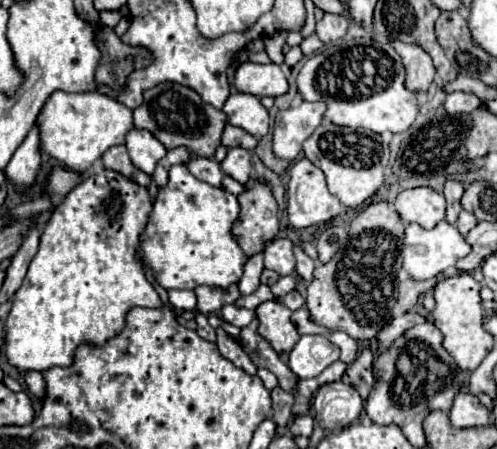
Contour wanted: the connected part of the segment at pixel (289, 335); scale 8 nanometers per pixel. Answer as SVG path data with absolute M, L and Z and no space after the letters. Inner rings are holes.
M267 301L257 307L259 333L273 345L277 353L289 353L299 339L299 333L291 323L291 310L275 301Z

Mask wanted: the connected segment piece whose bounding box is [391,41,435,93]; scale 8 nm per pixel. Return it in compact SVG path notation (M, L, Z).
M391 41L391 45L405 63L405 87L413 93L427 93L435 81L435 67L429 55L419 45L405 45L401 41Z

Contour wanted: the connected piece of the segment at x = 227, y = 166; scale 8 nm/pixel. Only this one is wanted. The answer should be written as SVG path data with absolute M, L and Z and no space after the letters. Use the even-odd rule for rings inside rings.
M241 147L229 149L227 157L221 161L221 169L235 181L247 183L251 177L251 153Z

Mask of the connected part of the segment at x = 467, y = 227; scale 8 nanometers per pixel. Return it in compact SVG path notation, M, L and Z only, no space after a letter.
M461 211L459 219L457 219L457 229L459 229L459 233L461 233L461 235L467 235L475 225L477 225L475 215L473 215L473 213L467 213L467 211Z

